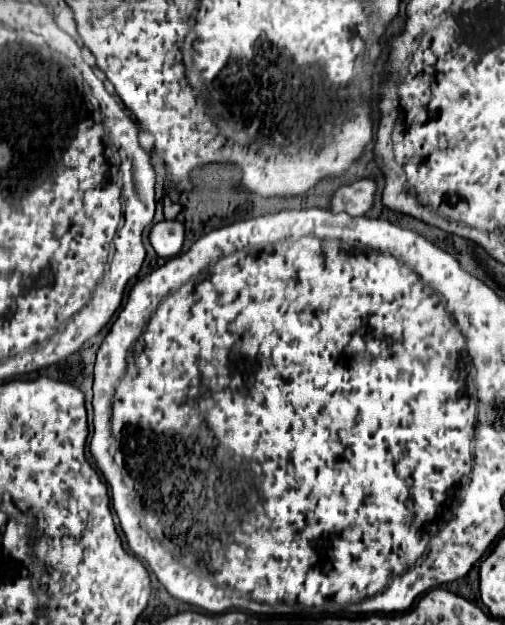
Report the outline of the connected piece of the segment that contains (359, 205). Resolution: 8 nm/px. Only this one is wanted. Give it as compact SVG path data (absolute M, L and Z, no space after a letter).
M359 180L349 186L341 186L331 200L331 210L347 212L349 216L365 216L375 202L375 192L375 180Z

